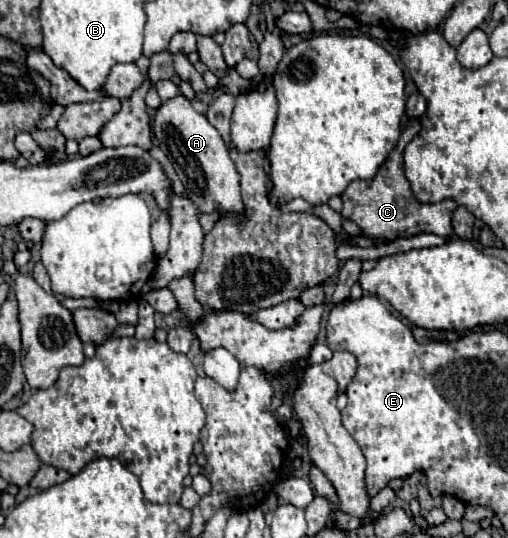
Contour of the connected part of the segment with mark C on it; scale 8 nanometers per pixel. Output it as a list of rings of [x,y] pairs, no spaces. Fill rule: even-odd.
[[[411,118],[409,124],[405,126],[405,130],[401,132],[397,146],[391,150],[389,158],[379,168],[375,178],[351,182],[341,196],[343,198],[341,216],[345,220],[355,222],[365,232],[365,236],[369,236],[369,238],[395,240],[395,238],[411,238],[411,236],[421,234],[421,232],[429,232],[429,234],[437,234],[437,236],[447,238],[447,234],[449,236],[453,234],[451,216],[453,216],[453,210],[457,208],[457,202],[455,200],[443,200],[443,202],[437,202],[437,204],[423,204],[423,202],[413,198],[409,180],[405,178],[403,148],[407,146],[407,142],[417,132],[419,132],[419,120]]]

